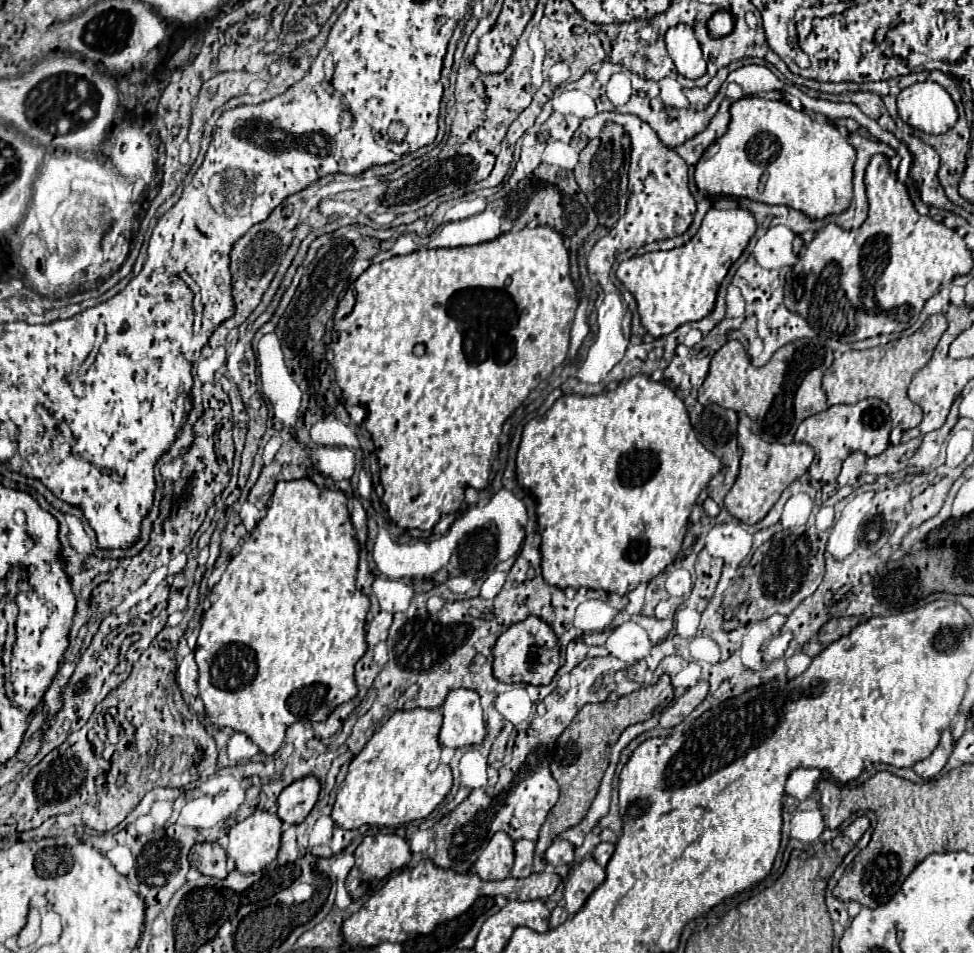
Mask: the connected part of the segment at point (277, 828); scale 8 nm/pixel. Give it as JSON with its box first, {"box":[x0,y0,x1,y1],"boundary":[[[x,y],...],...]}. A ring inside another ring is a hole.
{"box":[226,811,282,875],"boundary":[[[254,811],[250,817],[230,829],[226,853],[236,861],[236,869],[240,873],[250,875],[276,859],[280,835],[282,821],[276,813]]]}

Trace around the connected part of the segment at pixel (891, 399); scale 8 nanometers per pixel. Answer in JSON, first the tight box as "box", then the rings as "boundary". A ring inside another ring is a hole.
{"box":[822,313,948,431],"boundary":[[[938,313],[938,315],[932,315],[916,333],[906,337],[901,337],[901,333],[892,333],[855,343],[842,343],[831,339],[829,347],[834,349],[834,362],[824,373],[824,381],[822,381],[822,387],[828,395],[828,405],[838,405],[838,403],[854,405],[862,399],[876,397],[890,407],[894,427],[902,427],[906,431],[920,425],[924,413],[920,405],[910,401],[908,385],[912,381],[912,375],[930,361],[946,329],[948,329],[948,321],[944,315]]]}

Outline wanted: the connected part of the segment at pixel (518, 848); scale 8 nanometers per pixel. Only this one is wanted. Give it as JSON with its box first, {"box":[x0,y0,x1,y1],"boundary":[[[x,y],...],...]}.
{"box":[514,839,534,877],"boundary":[[[518,839],[514,843],[514,877],[528,877],[532,873],[532,857],[534,857],[534,841]]]}

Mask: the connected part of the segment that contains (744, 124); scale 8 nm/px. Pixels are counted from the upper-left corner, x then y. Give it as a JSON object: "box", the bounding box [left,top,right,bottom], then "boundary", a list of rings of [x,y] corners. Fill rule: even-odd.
{"box":[696,97,856,219],"boundary":[[[748,97],[732,103],[732,121],[726,135],[718,139],[718,153],[704,157],[696,165],[696,185],[710,195],[748,197],[768,205],[794,207],[810,219],[824,219],[826,215],[844,211],[852,199],[852,167],[856,161],[854,147],[832,123],[818,123],[804,111],[792,109],[784,101],[768,101]]]}

